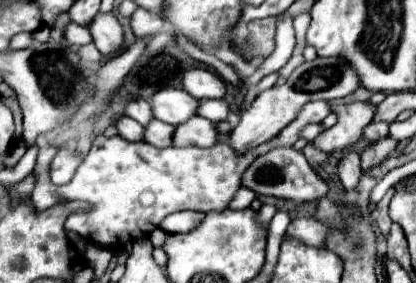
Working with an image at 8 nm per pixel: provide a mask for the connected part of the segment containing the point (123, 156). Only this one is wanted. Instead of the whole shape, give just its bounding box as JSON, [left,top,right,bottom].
[31,102,329,246]

